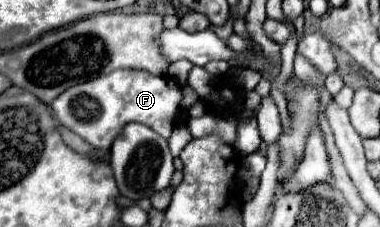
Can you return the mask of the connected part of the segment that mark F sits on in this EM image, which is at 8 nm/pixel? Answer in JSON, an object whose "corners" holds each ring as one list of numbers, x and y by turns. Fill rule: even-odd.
{"corners":[[117,69,105,77,97,77,83,85,73,85,71,89,63,91,53,103,53,111,59,123,79,137,83,137,95,149,109,149,113,139,119,135,123,125,137,121,149,125,161,137,169,139,175,113,181,103,181,91,175,79,155,77,147,71,133,71,133,69]]}

